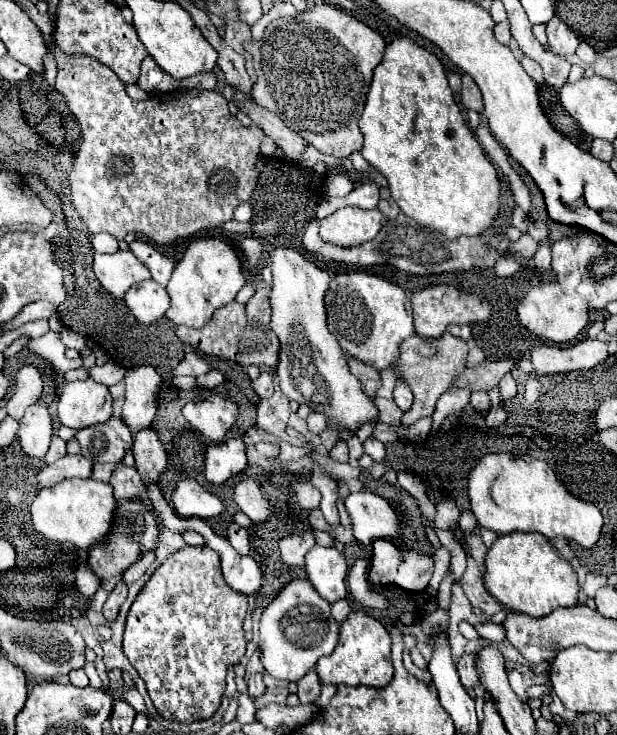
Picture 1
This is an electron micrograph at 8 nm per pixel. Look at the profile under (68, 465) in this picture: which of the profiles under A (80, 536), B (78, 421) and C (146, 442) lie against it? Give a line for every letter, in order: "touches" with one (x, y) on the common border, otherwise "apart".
A: touches (63, 480)
B: apart
C: apart

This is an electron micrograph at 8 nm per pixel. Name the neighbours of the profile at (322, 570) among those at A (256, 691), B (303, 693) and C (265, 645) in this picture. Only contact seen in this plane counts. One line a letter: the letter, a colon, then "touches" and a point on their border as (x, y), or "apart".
A: apart
B: apart
C: touches (318, 591)

